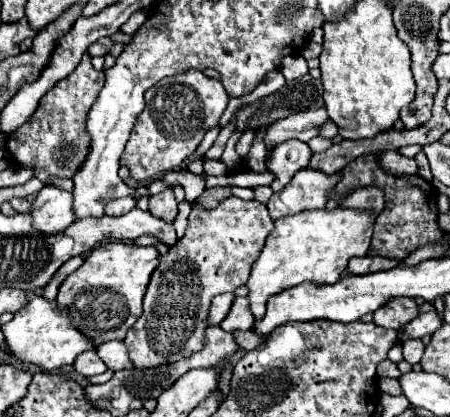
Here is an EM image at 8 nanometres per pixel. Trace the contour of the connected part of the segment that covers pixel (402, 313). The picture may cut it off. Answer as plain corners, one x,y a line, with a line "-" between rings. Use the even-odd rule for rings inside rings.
392,298
374,312
374,324
382,328
402,328
418,316
418,306
412,298

